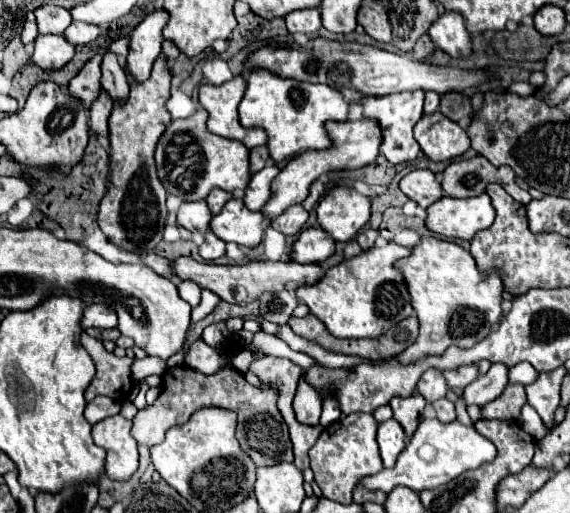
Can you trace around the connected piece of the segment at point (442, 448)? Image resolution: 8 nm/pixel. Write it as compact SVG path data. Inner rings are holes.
M423 418L419 428L415 430L413 438L401 452L397 464L391 470L381 470L373 476L363 478L361 484L369 490L383 490L385 494L389 494L395 486L407 486L413 492L431 490L431 488L451 482L453 478L457 478L459 474L463 474L467 470L481 466L483 462L493 460L495 454L497 454L497 450L491 444L491 440L481 436L475 430L475 426L465 426L459 420L445 424L437 418Z

